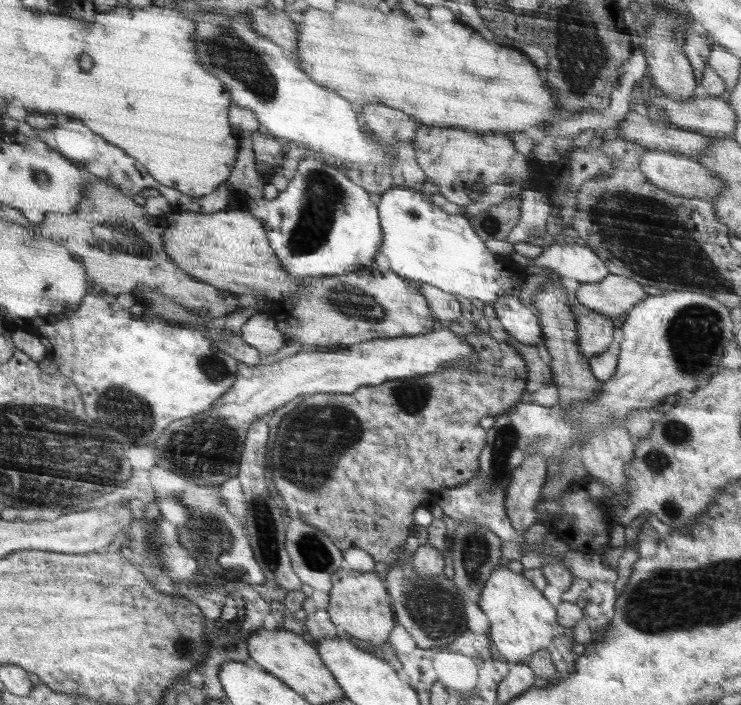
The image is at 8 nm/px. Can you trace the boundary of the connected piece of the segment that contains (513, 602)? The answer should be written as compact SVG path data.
M499 565L486 580L478 606L490 621L490 640L508 662L527 663L538 650L546 650L550 652L550 660L559 678L566 678L574 672L574 662L579 658L572 651L574 631L558 624L557 608L524 575Z

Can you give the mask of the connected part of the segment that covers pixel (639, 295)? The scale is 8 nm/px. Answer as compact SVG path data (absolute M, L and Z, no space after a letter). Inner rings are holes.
M610 273L600 282L581 283L575 296L586 311L624 318L649 295L638 281Z

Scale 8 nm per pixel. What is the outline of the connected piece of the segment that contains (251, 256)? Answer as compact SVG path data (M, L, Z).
M228 209L212 214L180 211L171 216L171 219L166 219L166 224L170 226L166 226L166 230L162 232L162 239L167 256L171 256L170 259L174 260L174 264L178 264L178 267L199 281L206 281L218 289L232 291L244 299L263 296L269 297L274 302L290 299L302 288L302 280L292 278L292 275L282 267L278 252L270 247L268 232L262 220L249 211Z

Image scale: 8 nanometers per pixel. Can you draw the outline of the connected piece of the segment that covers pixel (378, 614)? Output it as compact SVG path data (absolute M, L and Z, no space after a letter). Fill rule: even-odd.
M342 569L338 576L334 576L334 592L328 594L330 600L325 609L343 636L353 636L372 646L382 646L388 640L388 634L394 628L394 612L390 608L392 598L388 596L382 580L374 571L358 572Z

